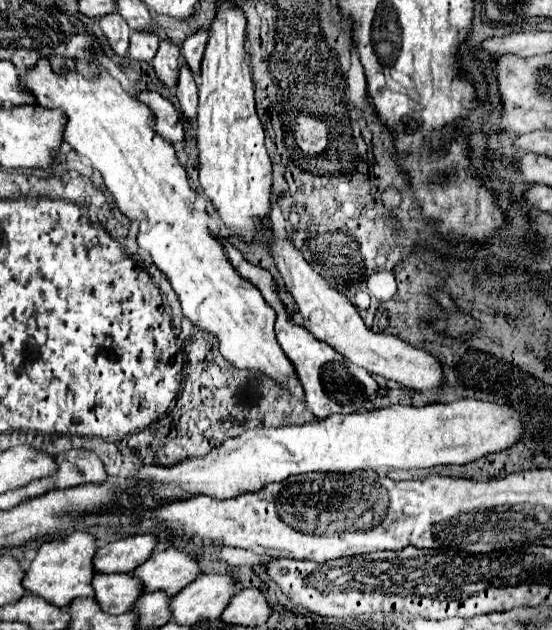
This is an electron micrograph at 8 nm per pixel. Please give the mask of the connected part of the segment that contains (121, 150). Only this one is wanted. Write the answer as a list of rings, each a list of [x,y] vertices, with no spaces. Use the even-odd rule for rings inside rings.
[[[38,63],[32,71],[24,73],[24,87],[28,87],[34,95],[40,107],[46,109],[62,109],[66,115],[66,127],[64,127],[64,139],[66,143],[76,149],[78,155],[86,157],[94,169],[102,173],[104,185],[108,193],[112,195],[116,207],[122,215],[128,217],[128,221],[138,223],[138,247],[148,251],[152,255],[154,265],[166,275],[172,289],[176,291],[184,317],[190,319],[192,325],[208,331],[214,335],[220,343],[220,355],[230,361],[236,369],[250,369],[260,371],[266,377],[270,377],[276,385],[282,389],[288,389],[288,383],[292,379],[298,379],[294,363],[290,363],[282,351],[282,347],[276,341],[274,335],[274,321],[276,313],[268,303],[264,301],[260,289],[252,285],[248,279],[244,279],[230,263],[224,245],[220,239],[210,231],[208,227],[208,213],[196,211],[196,191],[190,187],[188,173],[184,165],[180,163],[172,143],[156,133],[156,117],[154,113],[140,103],[138,99],[130,97],[118,81],[88,81],[78,77],[74,81],[74,87],[68,87],[68,75],[56,75],[48,63]]]

